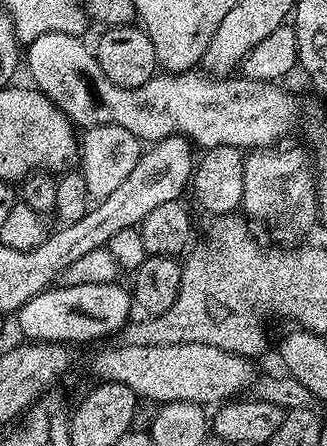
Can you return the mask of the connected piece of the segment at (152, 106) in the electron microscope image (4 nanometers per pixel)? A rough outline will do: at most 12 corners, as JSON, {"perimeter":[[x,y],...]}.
{"perimeter":[[76,35],[24,54],[75,127],[153,144],[270,148],[302,118],[278,82],[104,76]]}

